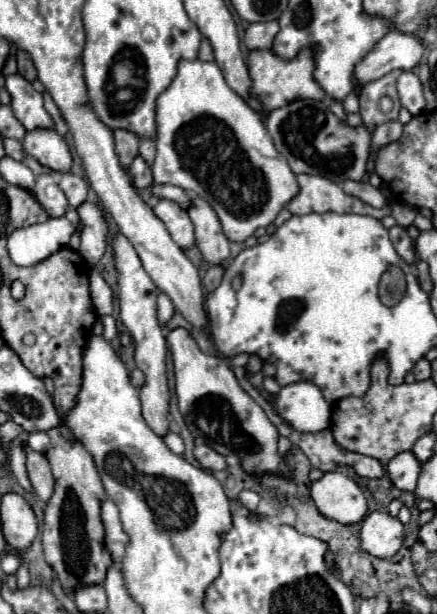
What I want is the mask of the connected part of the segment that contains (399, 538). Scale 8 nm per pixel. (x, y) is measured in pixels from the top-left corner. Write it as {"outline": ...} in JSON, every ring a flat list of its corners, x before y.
{"outline":[[373,511,361,523,361,547,375,557,391,557,403,545,403,523,389,511]]}

